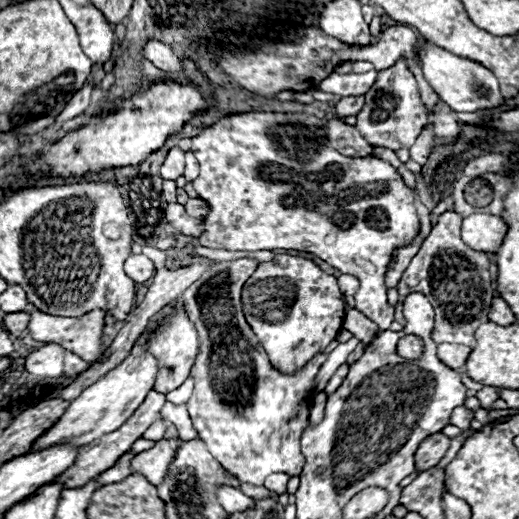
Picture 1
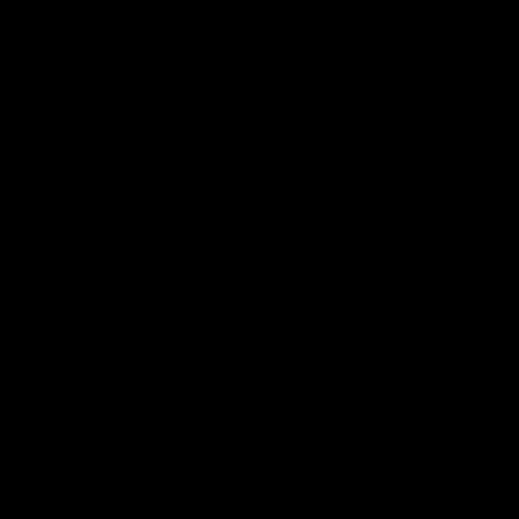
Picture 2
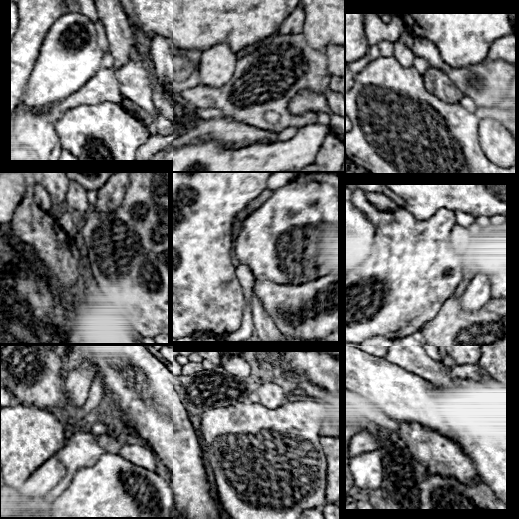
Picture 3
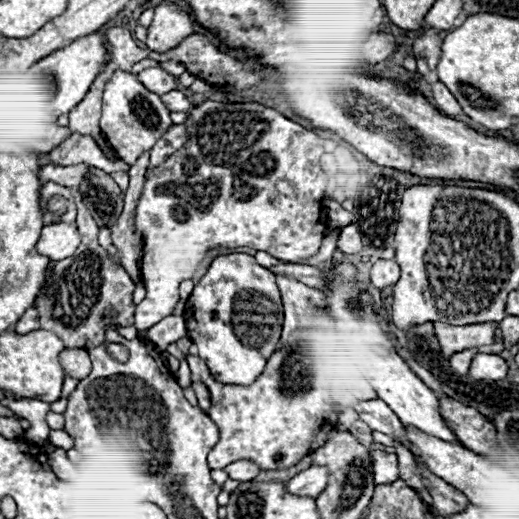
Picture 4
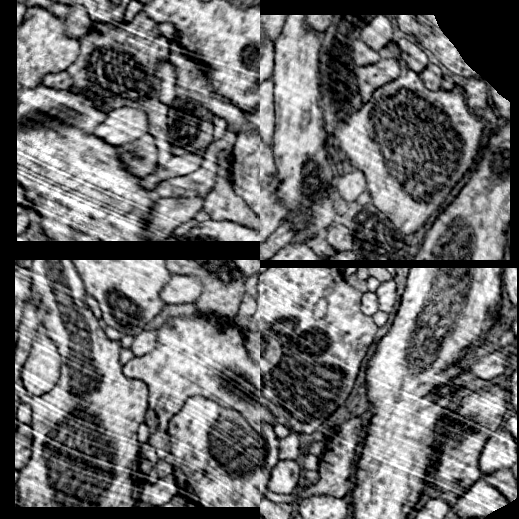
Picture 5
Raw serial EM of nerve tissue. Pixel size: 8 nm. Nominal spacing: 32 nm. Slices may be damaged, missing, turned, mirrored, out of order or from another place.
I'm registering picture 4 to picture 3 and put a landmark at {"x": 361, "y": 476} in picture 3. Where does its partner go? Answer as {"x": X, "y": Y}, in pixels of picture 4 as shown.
{"x": 491, "y": 361}

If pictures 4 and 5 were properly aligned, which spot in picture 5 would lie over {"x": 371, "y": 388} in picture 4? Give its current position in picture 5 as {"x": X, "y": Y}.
{"x": 271, "y": 91}

